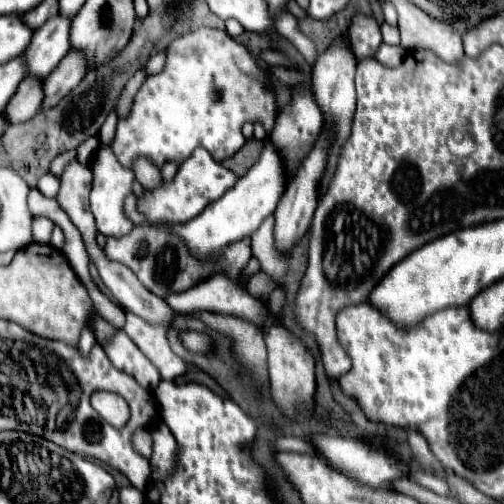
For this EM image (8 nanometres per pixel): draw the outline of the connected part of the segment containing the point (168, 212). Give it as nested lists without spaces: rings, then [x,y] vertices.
[[[194,149],[192,157],[180,165],[174,181],[164,183],[154,191],[146,191],[146,197],[138,201],[138,209],[152,221],[188,221],[190,217],[202,213],[210,201],[222,197],[222,193],[226,193],[226,189],[230,189],[238,177],[238,173],[214,161],[206,149]]]

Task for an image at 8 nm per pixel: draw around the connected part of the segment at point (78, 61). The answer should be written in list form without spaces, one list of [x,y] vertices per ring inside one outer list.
[[[68,53],[58,67],[42,81],[42,109],[52,109],[66,93],[70,93],[86,75],[86,59],[80,53]]]

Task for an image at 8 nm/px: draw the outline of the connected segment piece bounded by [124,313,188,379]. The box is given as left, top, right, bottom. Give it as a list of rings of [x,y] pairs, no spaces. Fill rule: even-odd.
[[[126,313],[124,333],[138,345],[138,349],[156,365],[162,379],[176,379],[188,369],[188,363],[176,357],[166,341],[166,325],[150,325],[134,313]]]

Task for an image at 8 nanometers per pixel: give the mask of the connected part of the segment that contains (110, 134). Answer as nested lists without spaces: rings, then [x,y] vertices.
[[[112,109],[100,128],[100,147],[112,144],[116,131],[117,122],[118,117],[116,115],[116,111],[115,109]]]

